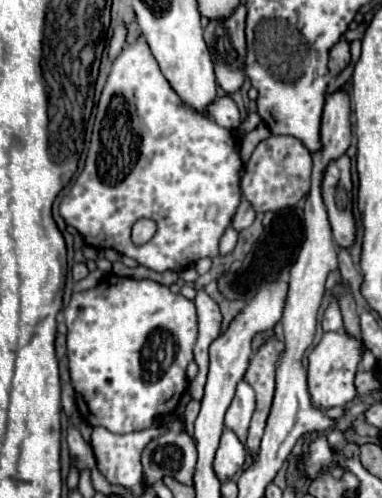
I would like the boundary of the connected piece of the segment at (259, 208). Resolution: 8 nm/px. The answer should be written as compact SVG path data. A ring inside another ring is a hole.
M271 135L263 139L249 157L245 173L241 177L241 193L257 213L293 207L309 193L309 187L311 187L311 153L295 137L283 135Z

